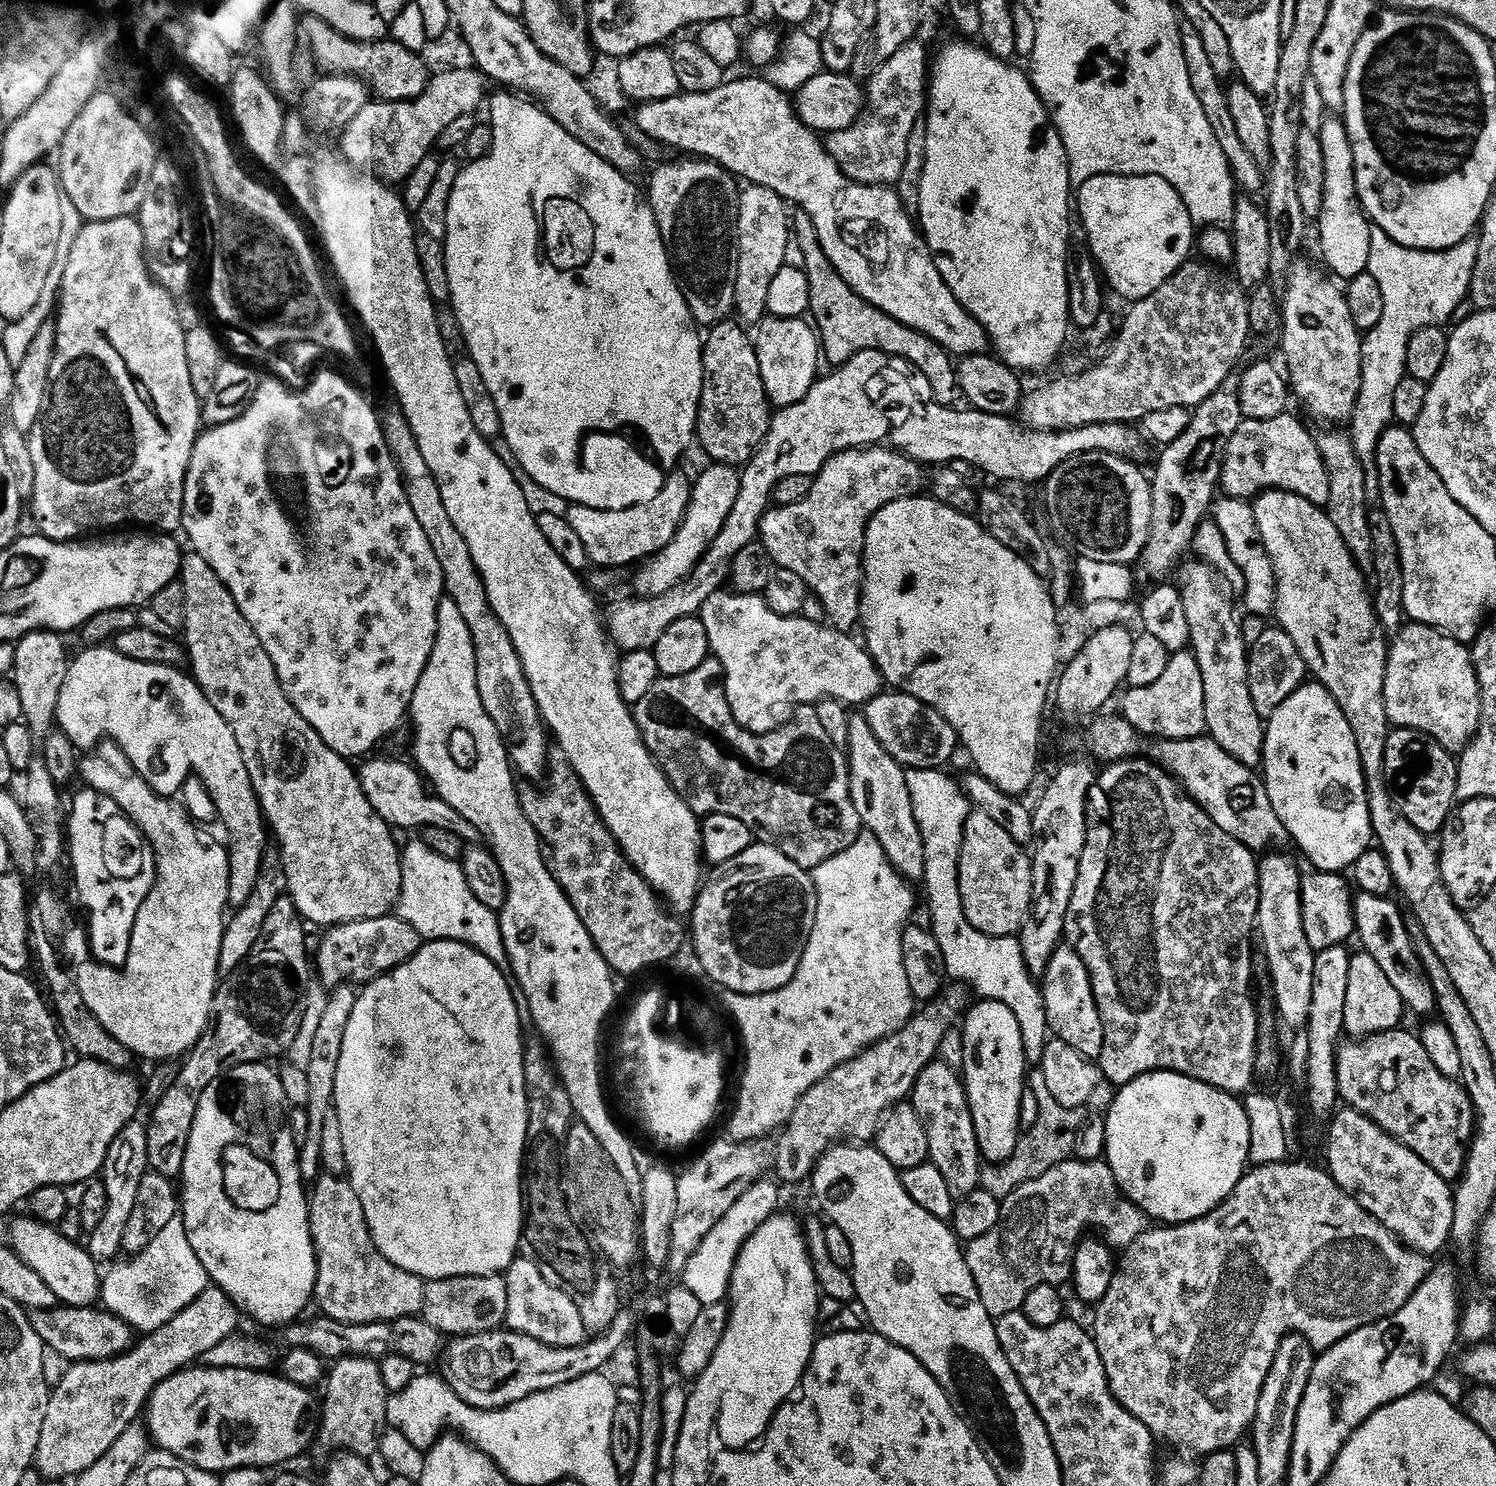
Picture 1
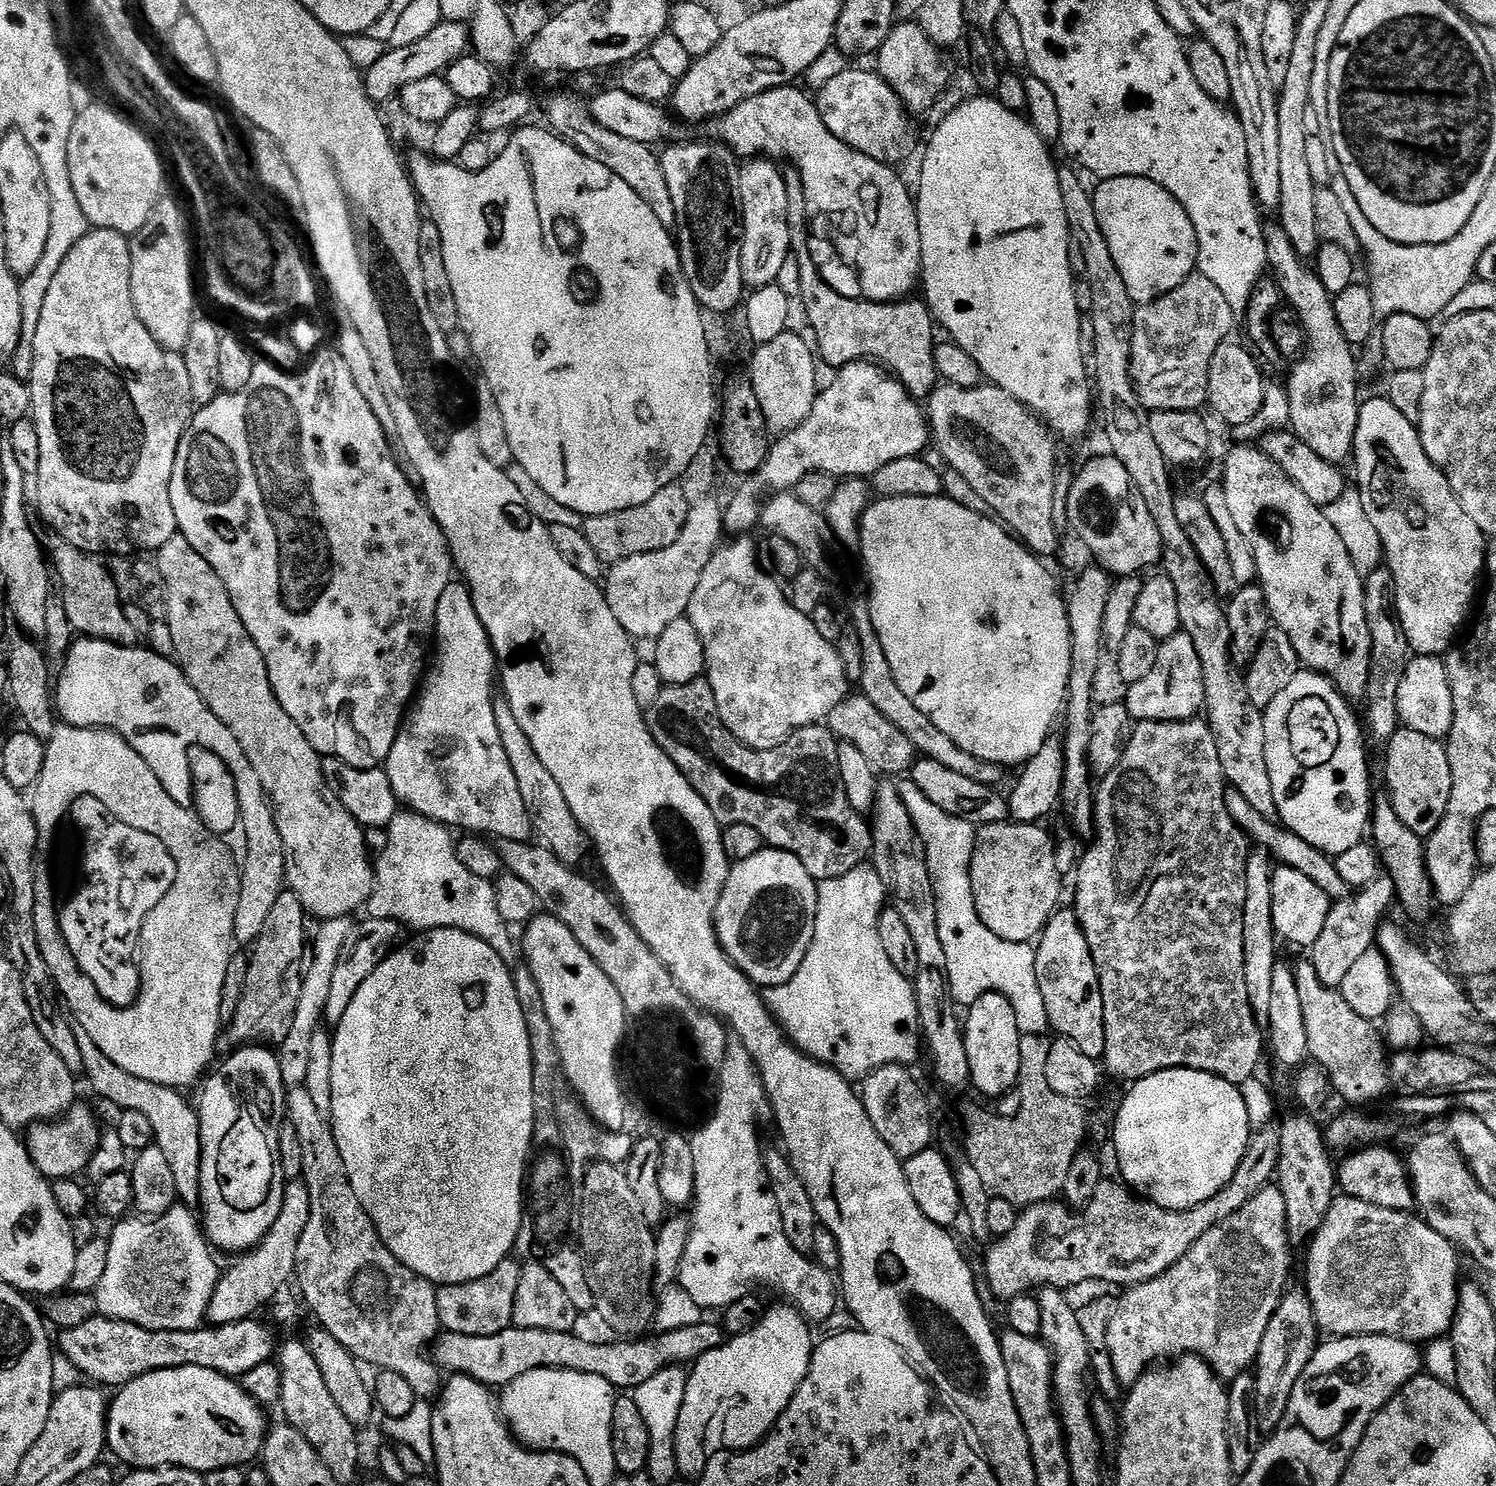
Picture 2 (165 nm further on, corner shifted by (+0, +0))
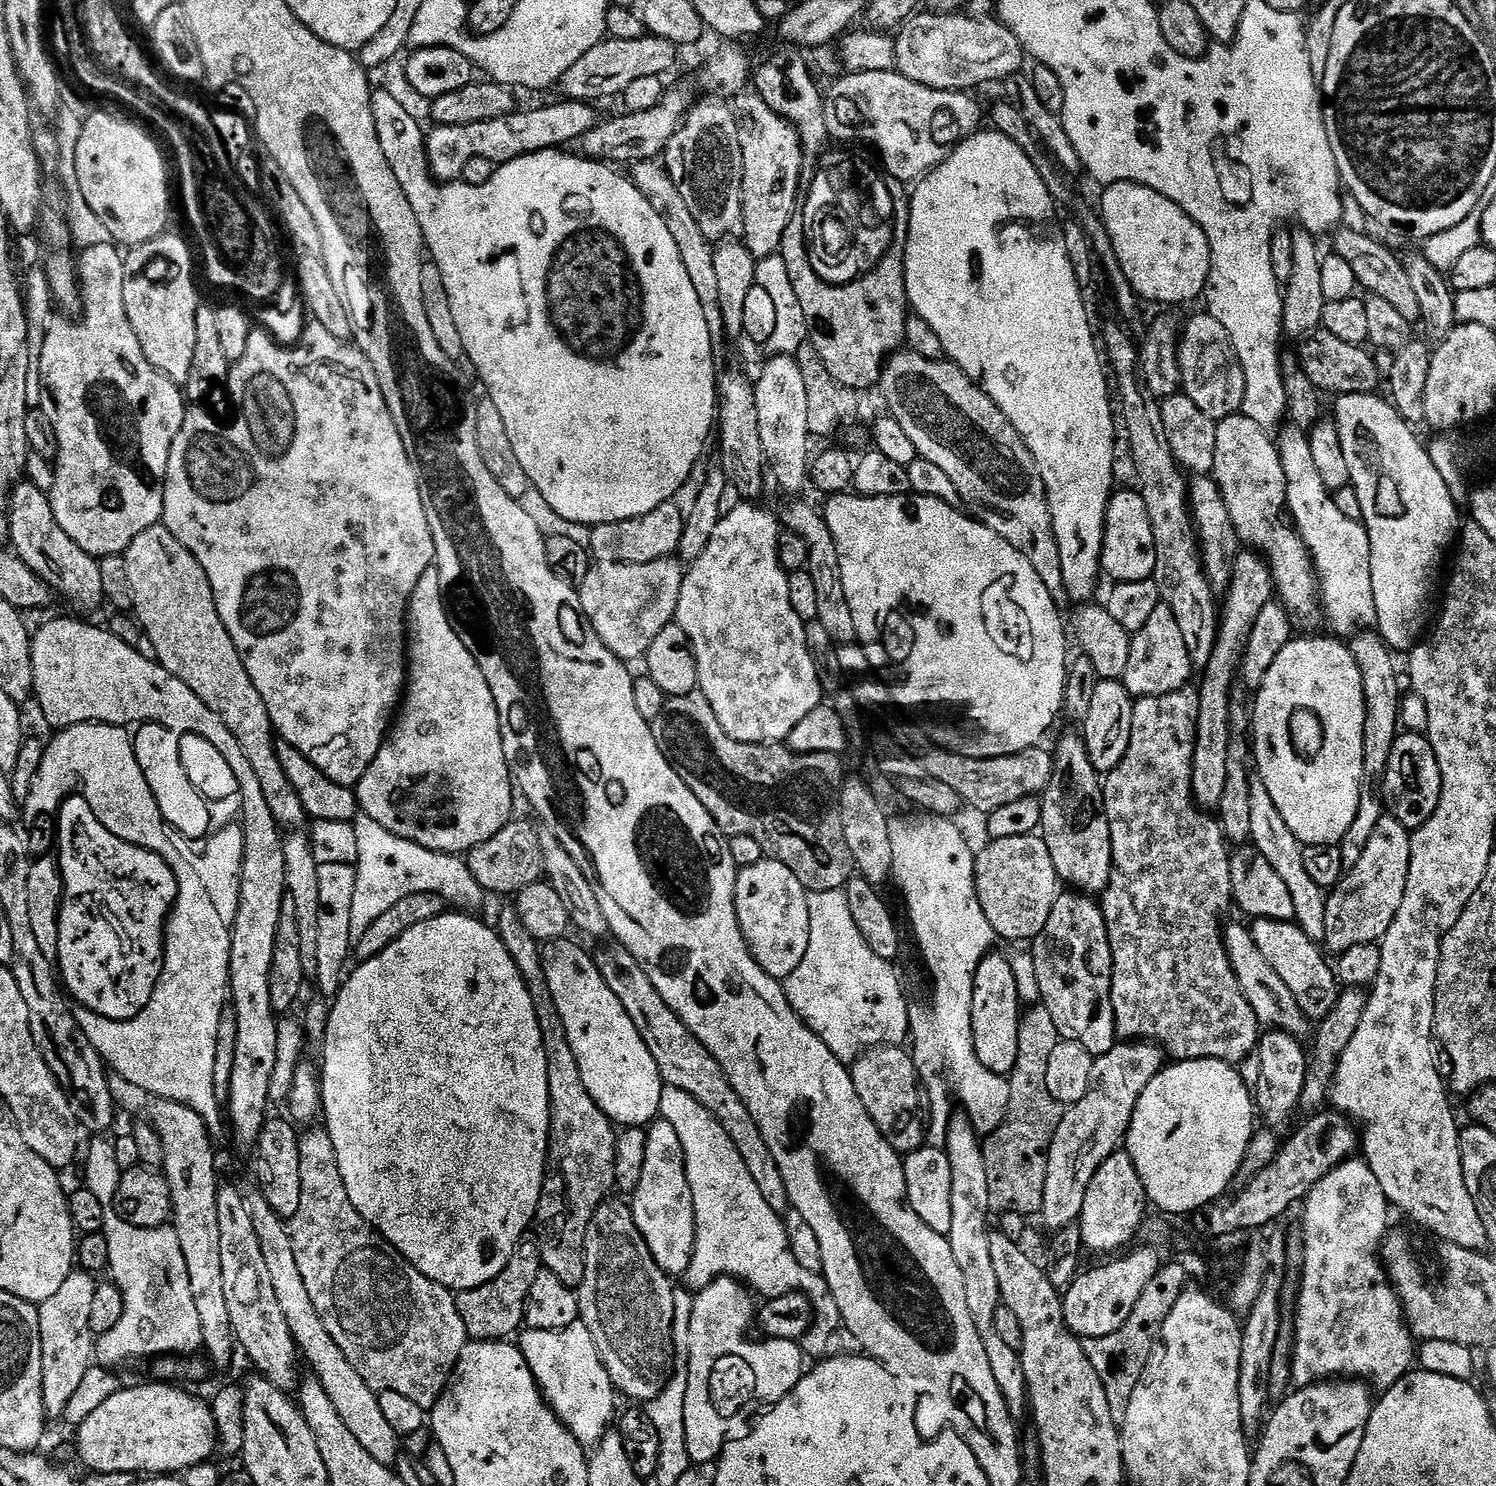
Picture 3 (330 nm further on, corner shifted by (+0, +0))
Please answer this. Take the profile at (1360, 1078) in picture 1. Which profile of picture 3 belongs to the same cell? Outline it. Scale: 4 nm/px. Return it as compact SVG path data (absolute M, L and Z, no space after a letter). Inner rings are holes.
M1253 919L1250 931L1254 946L1258 946L1262 958L1270 962L1274 974L1286 982L1286 987L1290 989L1290 994L1294 994L1294 1002L1298 1002L1302 1014L1312 1022L1324 1020L1340 997L1342 985L1330 960L1328 964L1329 957L1322 951L1321 945L1310 939L1294 922L1287 920Z

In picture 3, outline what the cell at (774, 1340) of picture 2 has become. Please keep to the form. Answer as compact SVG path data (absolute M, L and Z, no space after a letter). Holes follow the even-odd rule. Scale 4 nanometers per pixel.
M720 1276L693 1295L690 1326L686 1337L686 1450L690 1450L693 1464L713 1463L719 1457L720 1451L728 1445L728 1441L744 1436L757 1413L771 1408L783 1396L790 1394L790 1390L796 1388L796 1383L806 1371L806 1357L800 1351L797 1341L764 1338L761 1339L761 1344L755 1344L744 1337L744 1327L754 1320L752 1300L754 1301L753 1293L731 1276Z

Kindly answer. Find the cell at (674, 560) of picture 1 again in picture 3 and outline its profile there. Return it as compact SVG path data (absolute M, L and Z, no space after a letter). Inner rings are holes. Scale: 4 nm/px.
M676 558L641 564L596 564L589 567L586 578L578 586L579 609L584 619L594 626L598 638L602 638L602 642L618 659L633 662L639 656L640 659L647 657L654 638L658 638L658 634L662 634L662 630L675 621L684 574L681 561Z

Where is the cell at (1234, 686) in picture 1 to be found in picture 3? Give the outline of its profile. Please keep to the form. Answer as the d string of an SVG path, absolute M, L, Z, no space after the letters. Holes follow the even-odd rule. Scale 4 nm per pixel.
M1254 778L1250 782L1250 834L1252 835L1250 844L1253 849L1274 866L1278 878L1286 882L1286 890L1290 890L1290 898L1294 901L1294 923L1314 941L1323 941L1326 934L1326 902L1328 896L1325 889L1310 878L1305 864L1302 862L1302 854L1305 845L1300 843L1300 839L1286 826L1282 814L1278 811L1278 806L1274 806L1274 798L1270 798L1270 790L1259 778Z

